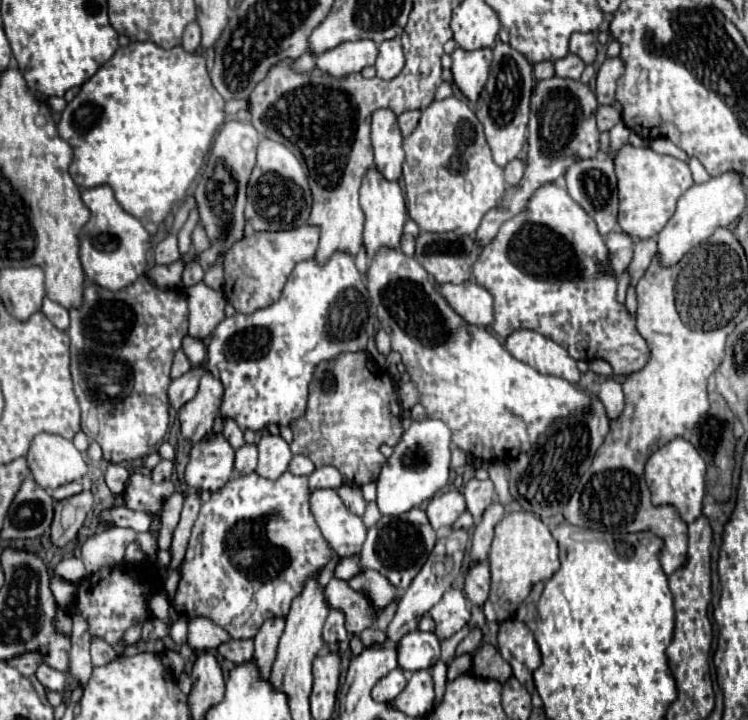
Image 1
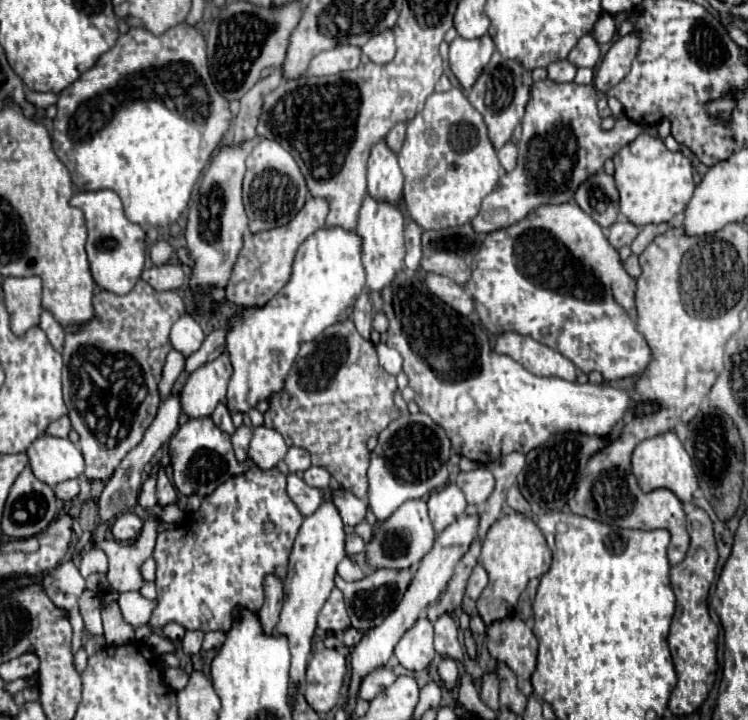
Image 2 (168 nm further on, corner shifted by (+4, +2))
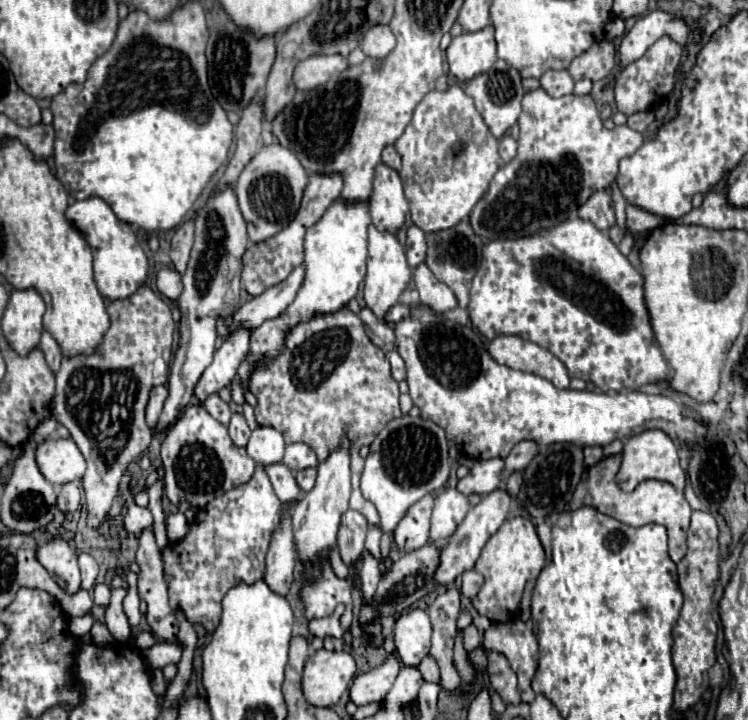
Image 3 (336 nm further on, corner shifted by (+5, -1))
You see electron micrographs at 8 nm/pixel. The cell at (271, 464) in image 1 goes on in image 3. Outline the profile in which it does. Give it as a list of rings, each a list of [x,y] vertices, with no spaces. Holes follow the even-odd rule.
[[[258,426],[250,440],[248,440],[248,456],[262,464],[262,466],[268,466],[268,464],[276,464],[282,460],[284,456],[284,438],[280,436],[280,432],[276,432],[274,428],[264,428],[264,426]]]

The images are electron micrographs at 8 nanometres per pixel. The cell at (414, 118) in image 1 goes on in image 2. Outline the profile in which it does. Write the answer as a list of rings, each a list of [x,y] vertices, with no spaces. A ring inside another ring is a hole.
[[[397,123],[389,133],[387,133],[387,137],[385,137],[385,143],[387,143],[387,147],[397,155],[399,153],[399,149],[401,149],[401,145],[403,145],[403,139],[405,139],[405,123]]]

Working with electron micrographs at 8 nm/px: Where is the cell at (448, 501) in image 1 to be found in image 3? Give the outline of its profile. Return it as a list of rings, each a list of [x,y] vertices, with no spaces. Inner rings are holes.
[[[444,488],[440,494],[436,494],[430,540],[446,540],[448,536],[452,536],[452,532],[464,520],[468,510],[468,498],[456,488]]]

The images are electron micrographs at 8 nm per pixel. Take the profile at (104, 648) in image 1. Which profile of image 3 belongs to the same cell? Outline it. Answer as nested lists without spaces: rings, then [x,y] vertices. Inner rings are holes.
[[[80,554],[78,556],[78,564],[80,564],[80,572],[82,572],[82,590],[94,590],[94,580],[98,576],[98,564],[90,554]]]

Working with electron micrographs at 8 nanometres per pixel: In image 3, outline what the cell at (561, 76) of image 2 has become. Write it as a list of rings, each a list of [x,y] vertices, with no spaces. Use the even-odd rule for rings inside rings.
[[[548,70],[548,72],[544,72],[542,78],[540,78],[540,84],[550,96],[572,94],[572,90],[574,90],[574,80],[566,70]]]

